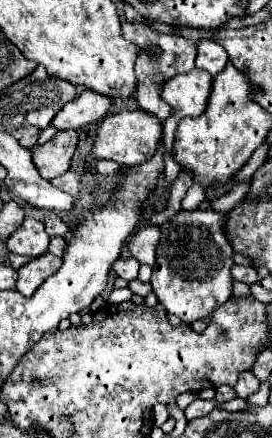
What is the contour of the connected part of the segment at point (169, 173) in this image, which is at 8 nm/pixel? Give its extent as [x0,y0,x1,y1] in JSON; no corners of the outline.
[161,68,213,186]

